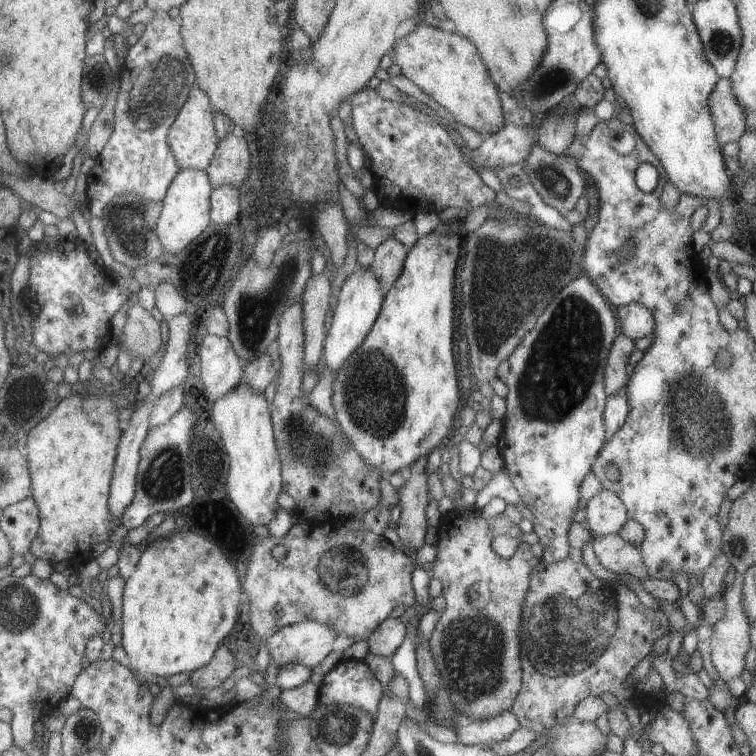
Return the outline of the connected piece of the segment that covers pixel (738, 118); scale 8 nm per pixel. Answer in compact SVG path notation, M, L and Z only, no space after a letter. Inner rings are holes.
M728 77L718 79L709 98L709 107L721 147L727 142L738 142L747 132L745 112L732 92Z

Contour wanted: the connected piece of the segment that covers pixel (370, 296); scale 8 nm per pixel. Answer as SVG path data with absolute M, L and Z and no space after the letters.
M358 267L345 280L339 292L338 302L332 316L332 323L324 339L324 360L336 372L347 356L362 344L367 332L374 326L385 299L386 289L374 274L372 268Z

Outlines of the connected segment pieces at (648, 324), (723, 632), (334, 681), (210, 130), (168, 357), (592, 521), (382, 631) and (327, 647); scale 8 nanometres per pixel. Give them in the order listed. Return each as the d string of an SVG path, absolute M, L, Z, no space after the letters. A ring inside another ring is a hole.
M625 302L618 306L616 314L620 320L620 332L633 341L654 333L654 315L644 305Z
M736 572L733 583L724 588L720 596L724 599L726 610L724 616L713 624L713 635L711 644L711 659L719 677L726 682L740 676L745 666L746 652L750 650L750 622L741 605L743 599L743 573Z
M363 659L340 660L323 679L319 686L319 702L322 705L337 704L363 708L375 719L378 705L384 692L383 684L374 676Z
M197 84L194 85L189 90L188 98L182 105L176 120L169 128L167 138L180 169L205 171L210 166L219 141L213 121L214 111L210 97Z
M180 314L174 316L170 324L170 340L166 344L166 352L157 370L153 373L151 387L148 388L153 404L156 398L161 397L172 387L184 384L187 376L190 376L190 342L194 338L194 326L198 322L198 316L194 314Z
M602 489L587 503L586 526L594 535L618 533L629 519L625 504L611 490Z
M388 617L369 635L369 651L383 657L392 656L408 634L407 624L401 619Z
M304 621L295 625L282 627L276 634L268 637L263 642L263 646L269 650L270 656L274 658L274 662L279 667L292 663L313 668L318 666L334 650L334 642L336 642L337 638L337 632L329 626L321 625L316 621Z

